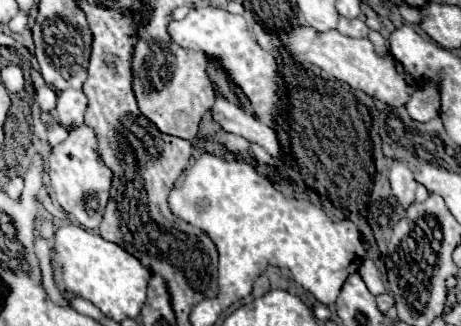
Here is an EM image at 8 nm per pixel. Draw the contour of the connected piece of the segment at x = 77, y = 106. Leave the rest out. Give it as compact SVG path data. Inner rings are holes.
M64 90L58 94L58 122L66 128L72 130L84 122L84 112L86 112L86 96L82 90Z

